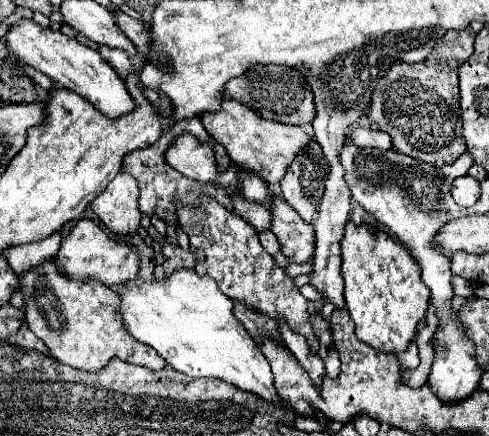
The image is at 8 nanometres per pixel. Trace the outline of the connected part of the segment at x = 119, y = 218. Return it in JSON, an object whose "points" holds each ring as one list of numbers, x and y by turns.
{"points":[[119,173,109,187,91,203,95,215,115,233,129,235,139,229,141,211,137,205,139,187,133,175]]}

